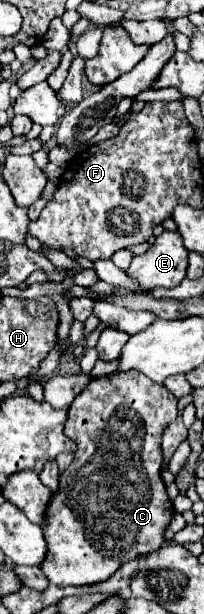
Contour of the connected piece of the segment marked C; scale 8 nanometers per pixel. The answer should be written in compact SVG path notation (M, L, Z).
M135 369L93 377L87 389L75 397L69 407L65 435L77 443L77 451L73 463L59 477L59 491L49 503L47 523L43 525L47 559L41 569L53 585L67 587L107 581L123 563L163 547L165 531L175 509L161 479L161 435L165 427L177 419L177 415L177 397L169 393L165 385L151 381Z

